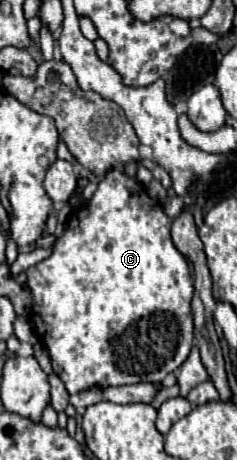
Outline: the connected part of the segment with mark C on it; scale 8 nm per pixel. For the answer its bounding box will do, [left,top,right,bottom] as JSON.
[26,170,194,394]

